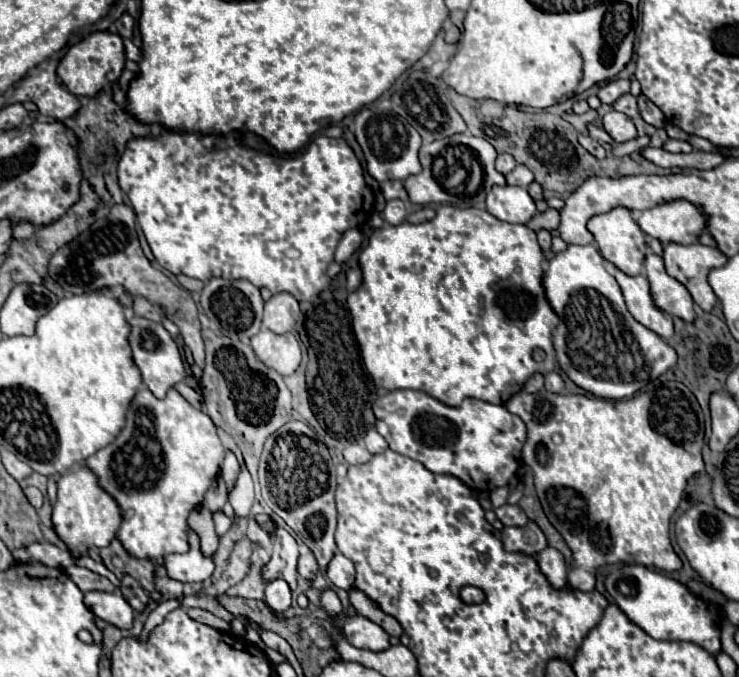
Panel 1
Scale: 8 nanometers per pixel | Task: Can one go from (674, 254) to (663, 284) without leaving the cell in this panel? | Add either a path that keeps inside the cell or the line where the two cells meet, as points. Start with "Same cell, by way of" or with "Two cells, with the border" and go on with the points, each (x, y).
Two cells, with the border (662, 257), (667, 273), (687, 287), (687, 291), (693, 297), (695, 305)

